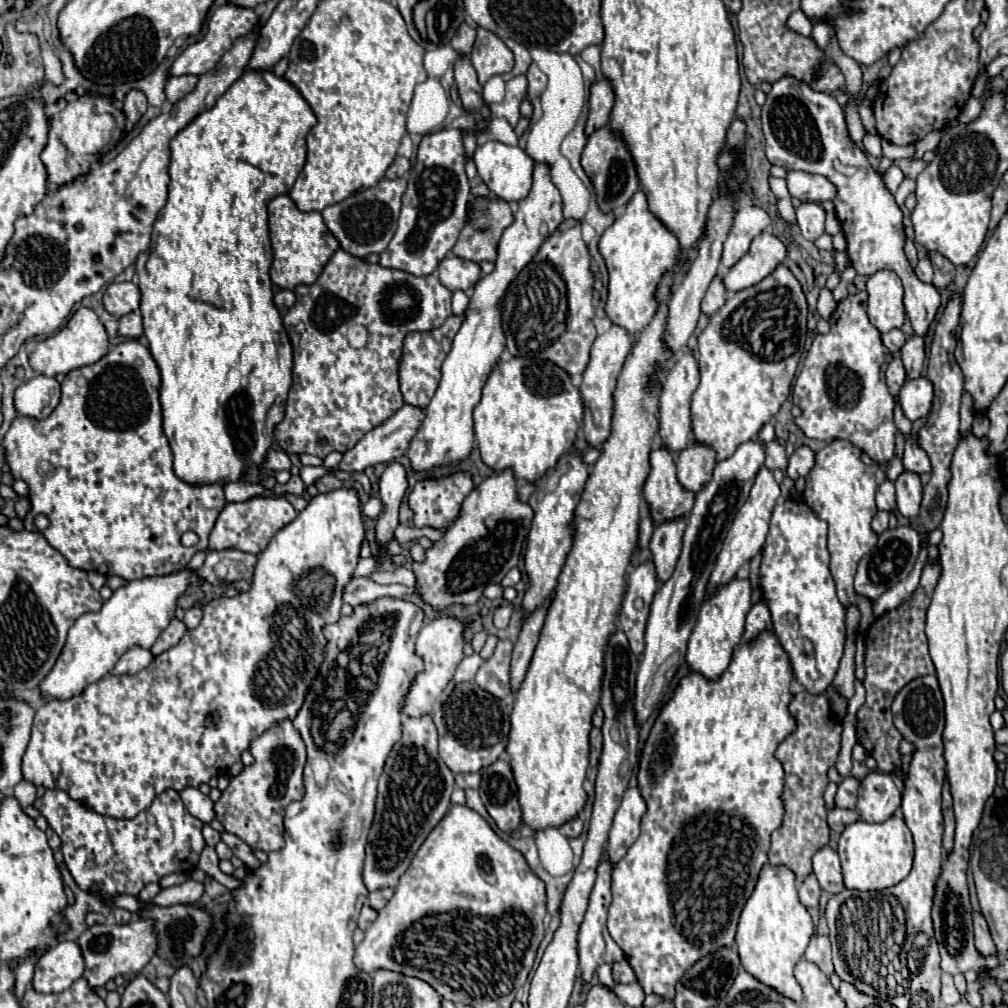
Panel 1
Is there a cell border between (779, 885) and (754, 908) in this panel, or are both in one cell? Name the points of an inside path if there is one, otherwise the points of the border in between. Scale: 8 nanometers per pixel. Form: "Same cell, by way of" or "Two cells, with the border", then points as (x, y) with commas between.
Same cell, by way of (765, 895)

